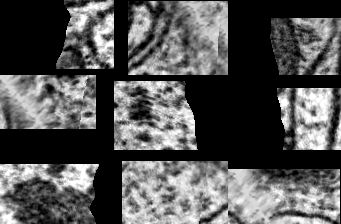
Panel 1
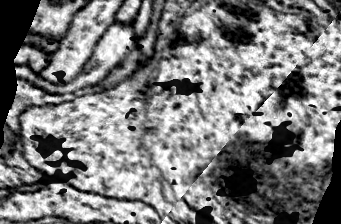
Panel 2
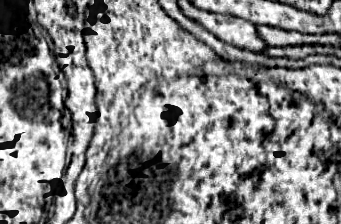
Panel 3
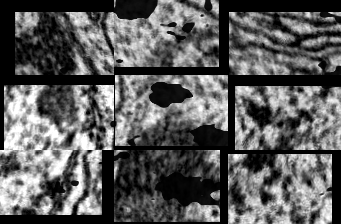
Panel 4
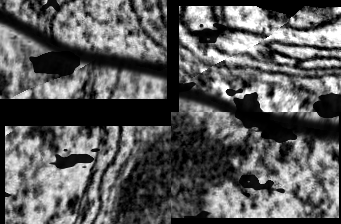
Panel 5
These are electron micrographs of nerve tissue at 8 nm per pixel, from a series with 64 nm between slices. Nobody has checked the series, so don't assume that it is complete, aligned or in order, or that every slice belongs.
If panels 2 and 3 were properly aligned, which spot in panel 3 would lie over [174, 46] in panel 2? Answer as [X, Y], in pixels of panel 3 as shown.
[248, 91]

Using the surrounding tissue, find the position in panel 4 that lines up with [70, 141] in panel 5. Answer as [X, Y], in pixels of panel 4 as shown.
[65, 147]

